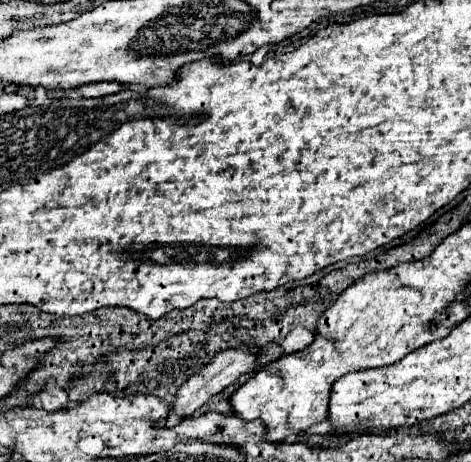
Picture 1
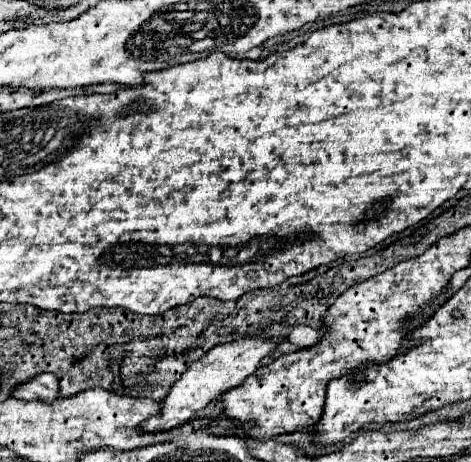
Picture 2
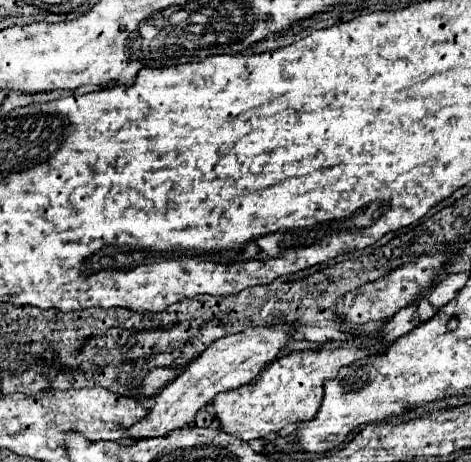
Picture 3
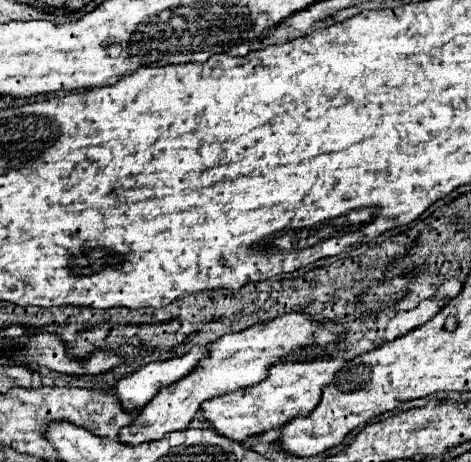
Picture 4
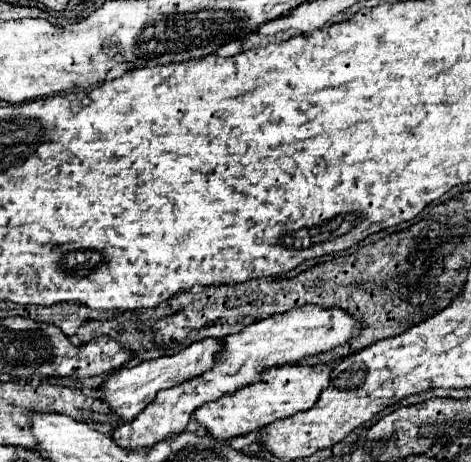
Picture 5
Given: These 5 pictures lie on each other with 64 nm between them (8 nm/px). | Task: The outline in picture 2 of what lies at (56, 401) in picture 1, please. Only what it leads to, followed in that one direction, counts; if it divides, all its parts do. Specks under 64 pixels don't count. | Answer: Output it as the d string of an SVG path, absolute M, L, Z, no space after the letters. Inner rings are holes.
M40 374L34 380L18 386L12 396L22 400L44 400L46 404L50 404L52 400L60 398L58 378L54 374Z

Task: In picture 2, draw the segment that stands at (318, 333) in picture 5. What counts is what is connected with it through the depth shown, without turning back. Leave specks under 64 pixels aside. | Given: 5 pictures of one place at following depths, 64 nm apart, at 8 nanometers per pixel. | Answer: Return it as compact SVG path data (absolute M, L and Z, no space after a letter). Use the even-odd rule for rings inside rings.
M242 338L230 344L220 344L214 346L202 360L194 362L184 374L182 378L170 388L166 400L162 402L162 412L160 416L154 416L150 420L146 420L142 424L142 428L146 432L164 432L164 430L172 430L182 426L184 422L192 420L192 416L202 410L204 406L208 406L208 402L212 402L216 396L220 396L222 392L240 386L250 374L254 374L258 370L258 366L266 360L266 356L274 350L274 342L266 340L266 338Z

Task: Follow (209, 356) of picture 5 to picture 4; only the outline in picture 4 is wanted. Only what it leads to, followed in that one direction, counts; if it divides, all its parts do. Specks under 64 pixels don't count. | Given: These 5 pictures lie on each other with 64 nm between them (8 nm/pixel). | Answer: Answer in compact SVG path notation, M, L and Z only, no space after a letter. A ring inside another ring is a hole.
M194 346L186 356L182 358L172 358L164 362L152 362L134 374L122 378L114 394L120 398L122 406L130 412L142 410L160 388L166 388L168 384L174 384L176 380L184 378L194 370L194 366L208 354L206 346Z

